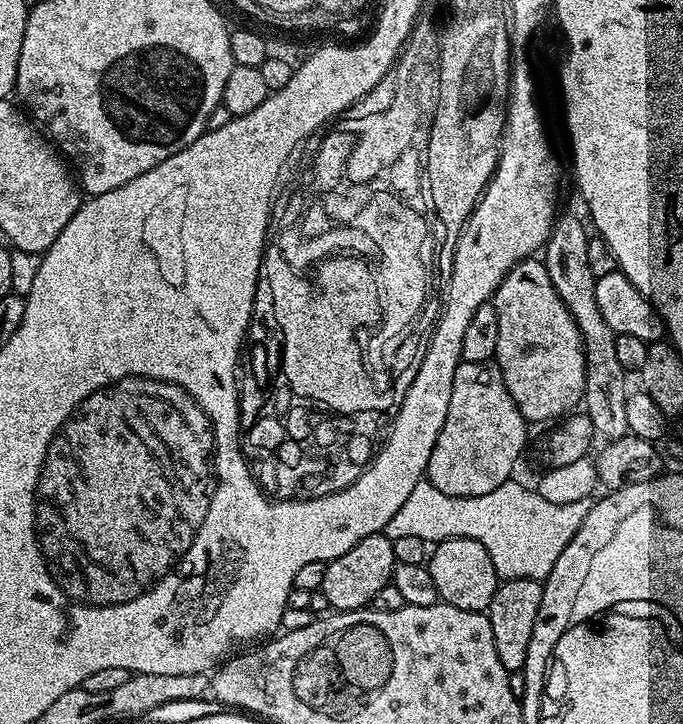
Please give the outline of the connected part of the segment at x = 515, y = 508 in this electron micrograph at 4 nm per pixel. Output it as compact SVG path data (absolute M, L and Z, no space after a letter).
M427 478L422 479L414 490L410 490L406 502L398 506L383 533L391 541L413 537L439 542L465 536L486 546L486 554L490 554L490 562L494 562L497 577L504 580L530 578L543 582L550 570L554 570L558 554L562 554L570 538L578 534L578 526L586 522L586 514L590 514L594 500L587 496L565 504L546 502L539 490L527 488L518 480L507 480L498 486L498 490L490 490L490 494L447 496Z

